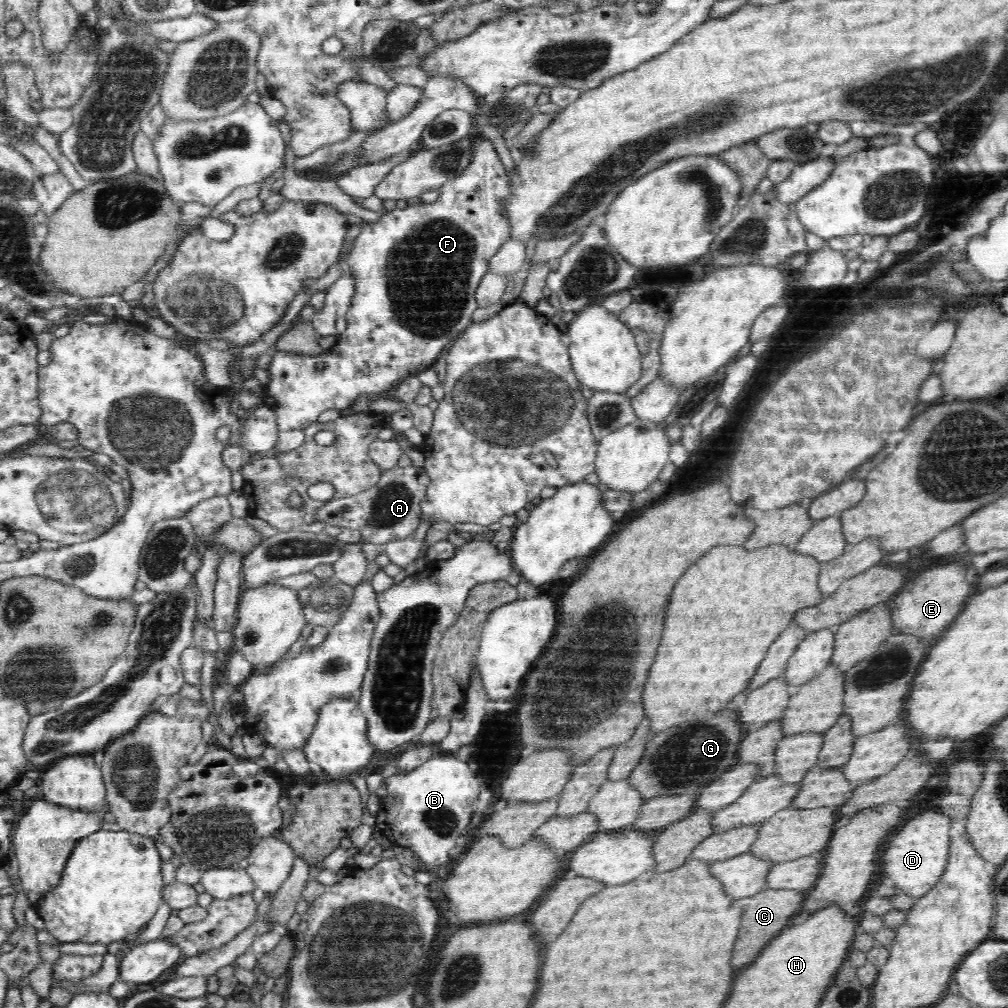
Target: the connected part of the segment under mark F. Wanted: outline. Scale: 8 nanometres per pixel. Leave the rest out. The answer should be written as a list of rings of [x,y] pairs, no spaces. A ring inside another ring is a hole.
[[[480,140],[474,146],[474,158],[472,158],[468,168],[460,177],[446,182],[440,189],[440,197],[433,203],[421,203],[419,205],[411,205],[409,203],[406,208],[386,212],[378,222],[369,223],[362,228],[360,234],[352,243],[353,247],[346,258],[346,269],[352,273],[352,276],[355,276],[355,293],[350,308],[345,314],[345,319],[347,320],[346,330],[340,336],[336,335],[337,342],[331,349],[322,351],[318,356],[277,350],[268,366],[267,370],[270,380],[265,385],[262,398],[264,405],[275,413],[278,430],[287,432],[297,428],[305,429],[310,423],[315,423],[326,410],[342,411],[349,408],[349,406],[352,407],[356,399],[361,395],[367,395],[368,399],[372,400],[378,399],[389,390],[394,390],[400,381],[407,377],[415,377],[418,373],[433,367],[434,362],[445,354],[450,344],[472,323],[472,314],[479,307],[475,299],[476,289],[488,270],[492,256],[498,252],[498,249],[504,242],[509,240],[511,226],[507,216],[503,214],[501,206],[507,199],[510,191],[510,177],[508,177],[508,172],[496,154],[492,142]]]

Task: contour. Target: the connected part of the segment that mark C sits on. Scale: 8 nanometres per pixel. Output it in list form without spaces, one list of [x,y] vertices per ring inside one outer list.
[[[764,889],[754,896],[748,898],[740,898],[734,900],[734,906],[742,908],[742,926],[740,926],[740,934],[738,940],[734,944],[734,958],[732,958],[732,966],[742,968],[746,964],[752,964],[756,960],[756,956],[762,952],[762,948],[774,940],[791,917],[795,917],[800,912],[800,908],[805,899],[805,892],[794,890],[767,890]]]

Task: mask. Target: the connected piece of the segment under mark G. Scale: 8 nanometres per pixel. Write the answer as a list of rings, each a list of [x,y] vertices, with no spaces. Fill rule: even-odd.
[[[724,708],[709,719],[700,720],[700,724],[676,724],[650,738],[627,781],[641,794],[644,803],[656,796],[674,794],[691,794],[696,801],[701,789],[738,763],[737,752],[744,736],[736,709]]]

